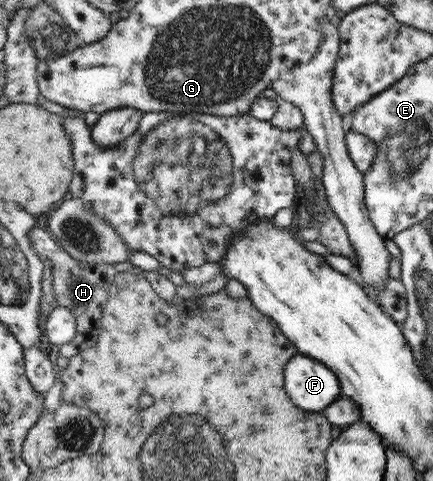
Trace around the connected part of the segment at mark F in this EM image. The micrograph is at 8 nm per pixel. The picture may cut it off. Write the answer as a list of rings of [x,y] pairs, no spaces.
[[[297,354],[285,366],[286,392],[302,411],[323,412],[340,397],[341,382],[325,363]]]

